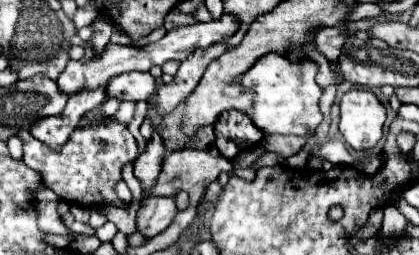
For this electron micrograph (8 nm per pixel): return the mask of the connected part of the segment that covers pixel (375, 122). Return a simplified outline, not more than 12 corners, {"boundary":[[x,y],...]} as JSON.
{"boundary":[[368,89],[340,103],[340,133],[356,149],[372,149],[386,109]]}

